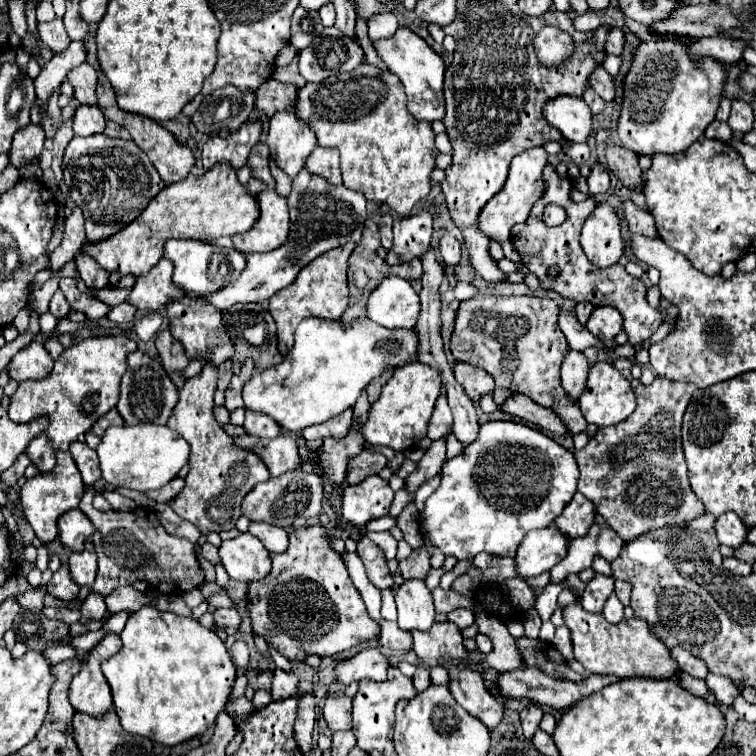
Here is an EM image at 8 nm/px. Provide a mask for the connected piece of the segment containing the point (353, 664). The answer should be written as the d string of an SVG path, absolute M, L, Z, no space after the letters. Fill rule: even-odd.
M366 648L352 658L336 664L336 682L348 686L358 680L376 680L382 682L386 678L390 662L378 648Z

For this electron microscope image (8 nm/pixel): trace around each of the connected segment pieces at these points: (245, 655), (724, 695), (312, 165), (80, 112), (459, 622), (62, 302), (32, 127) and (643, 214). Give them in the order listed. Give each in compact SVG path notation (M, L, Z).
M236 641L230 649L233 661L239 667L245 668L250 663L249 649L245 642Z
M708 674L708 676L706 676L706 684L708 684L708 690L716 694L718 702L728 704L728 706L742 694L740 686L738 686L732 678L728 678L728 676Z
M316 146L314 152L310 154L308 162L306 162L306 168L308 168L308 172L314 172L314 176L326 178L328 184L332 184L332 186L342 184L336 148L322 148L322 146Z
M78 106L74 112L72 128L76 136L92 136L104 132L106 118L98 106Z
M456 610L456 612L448 614L448 620L456 622L456 626L460 630L464 630L464 628L468 628L474 622L474 612L472 610Z
M58 290L58 292L52 296L52 300L50 300L50 312L56 316L56 320L66 318L68 312L70 312L70 306L66 304L66 298L64 298L64 294L62 294L60 290Z
M28 124L20 132L16 132L12 148L10 148L10 162L18 168L32 162L44 148L44 130L38 124Z
M624 200L622 208L624 208L624 218L628 220L628 226L630 226L632 232L658 238L656 226L654 226L654 220L652 220L650 212L646 212L644 208L636 206L632 200Z

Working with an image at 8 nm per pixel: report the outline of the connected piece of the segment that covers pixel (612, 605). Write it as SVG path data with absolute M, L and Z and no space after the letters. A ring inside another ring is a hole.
M612 594L612 596L606 600L602 614L604 614L604 618L606 618L608 622L612 622L612 624L618 624L618 622L624 618L624 606L622 606L622 602L618 600L616 594Z

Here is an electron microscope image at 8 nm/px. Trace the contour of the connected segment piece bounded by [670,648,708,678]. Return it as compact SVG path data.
M672 648L672 650L670 650L670 656L672 656L672 660L678 662L680 670L688 672L688 674L694 676L694 678L704 678L704 676L708 674L706 664L704 664L700 658L696 658L696 656L692 656L690 652L686 652L684 648Z

